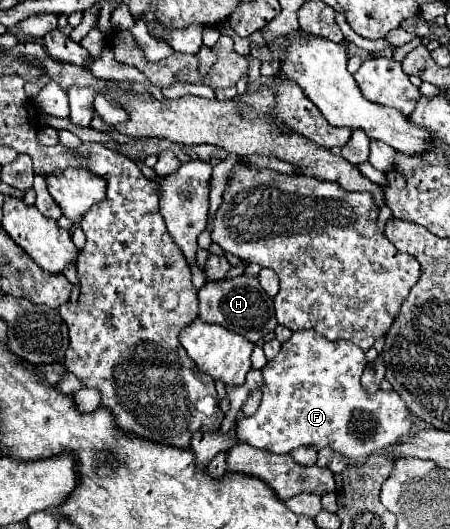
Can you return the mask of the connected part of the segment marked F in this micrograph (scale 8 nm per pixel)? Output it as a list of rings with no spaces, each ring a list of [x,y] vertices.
[[[296,331],[286,343],[282,343],[280,353],[262,367],[262,403],[252,417],[244,417],[236,423],[236,433],[240,443],[248,443],[256,449],[286,455],[296,447],[330,447],[348,459],[348,465],[362,465],[366,459],[380,451],[396,445],[412,433],[412,413],[406,409],[402,397],[392,391],[378,389],[370,393],[362,387],[360,375],[366,367],[364,351],[350,341],[328,341],[314,331]]]

